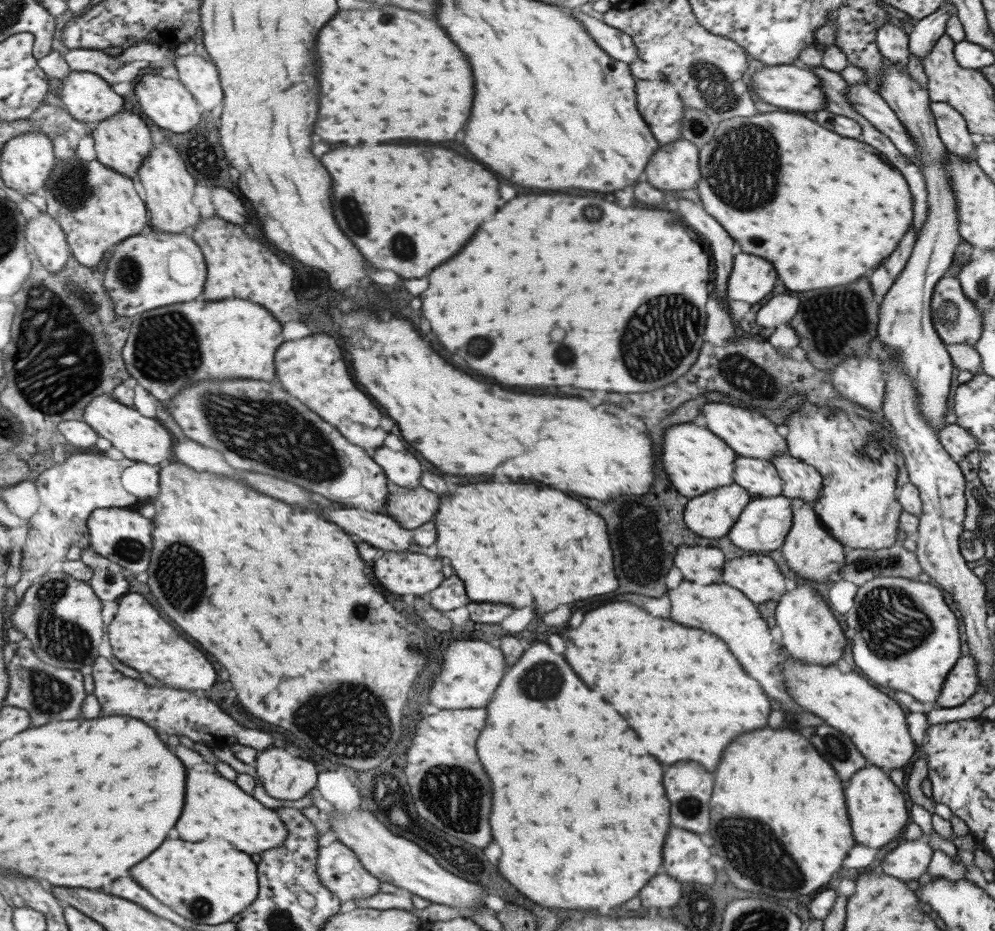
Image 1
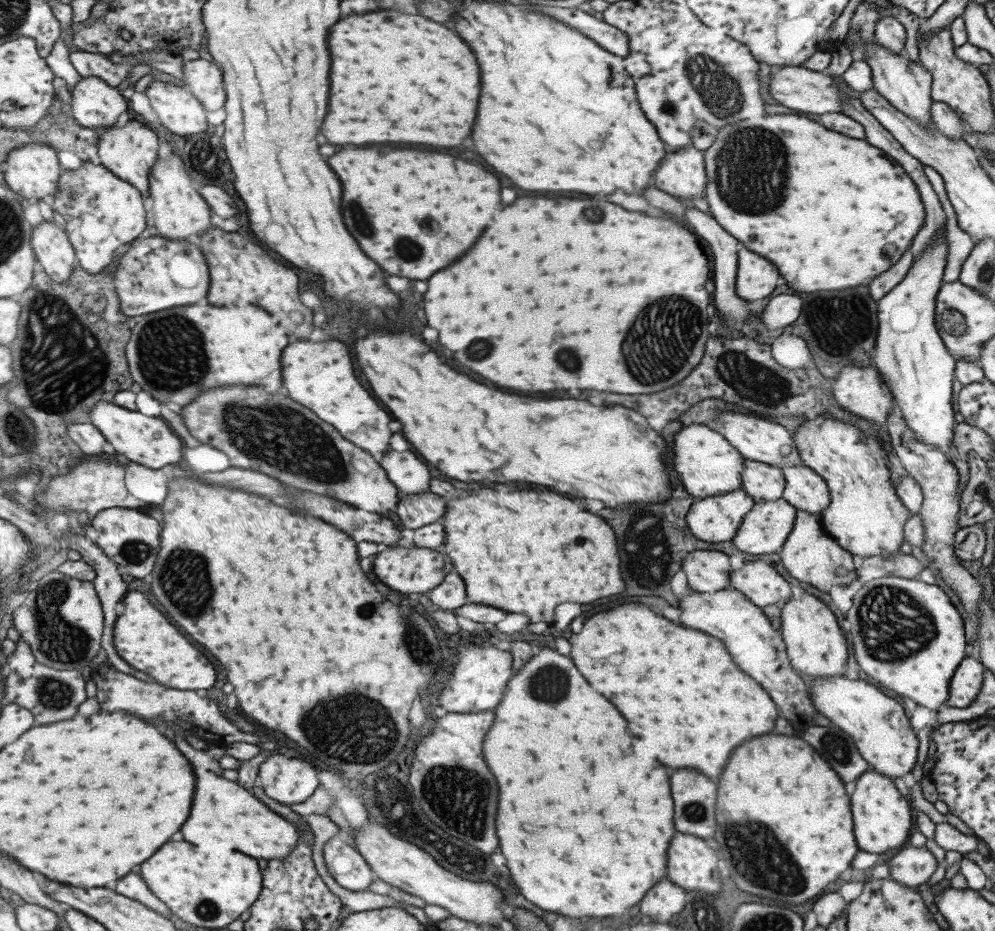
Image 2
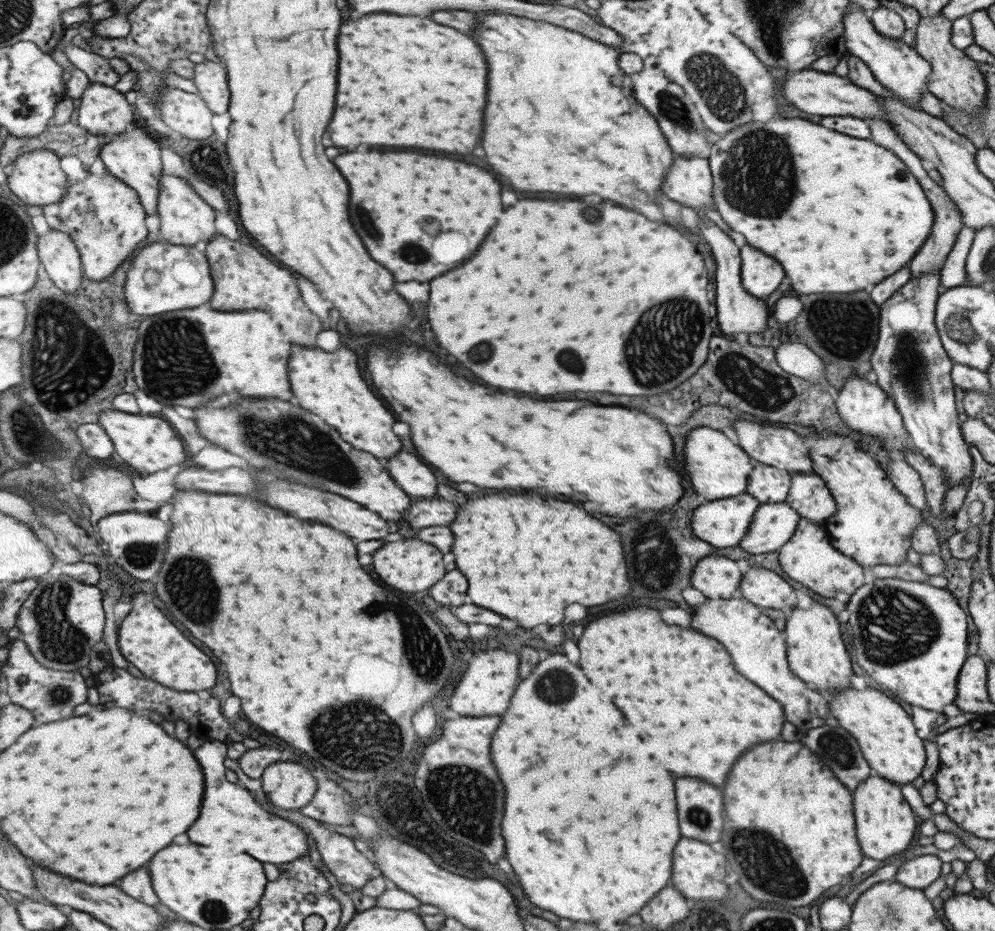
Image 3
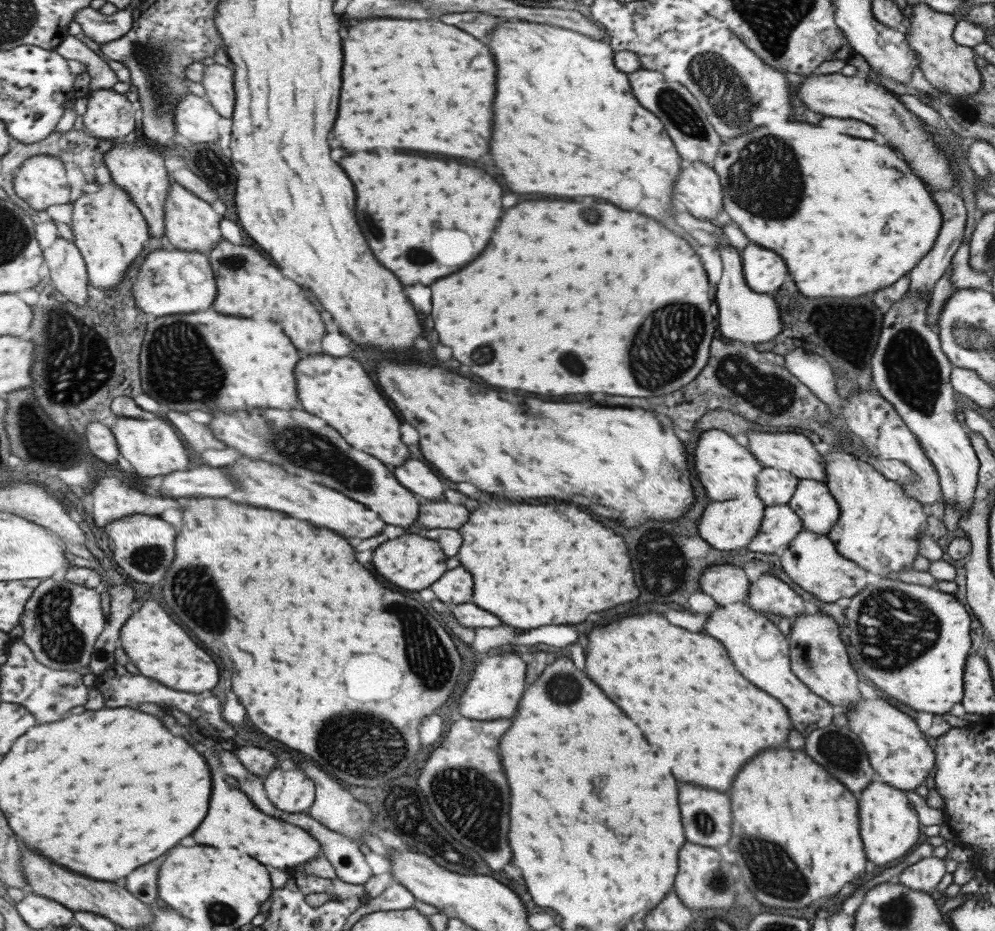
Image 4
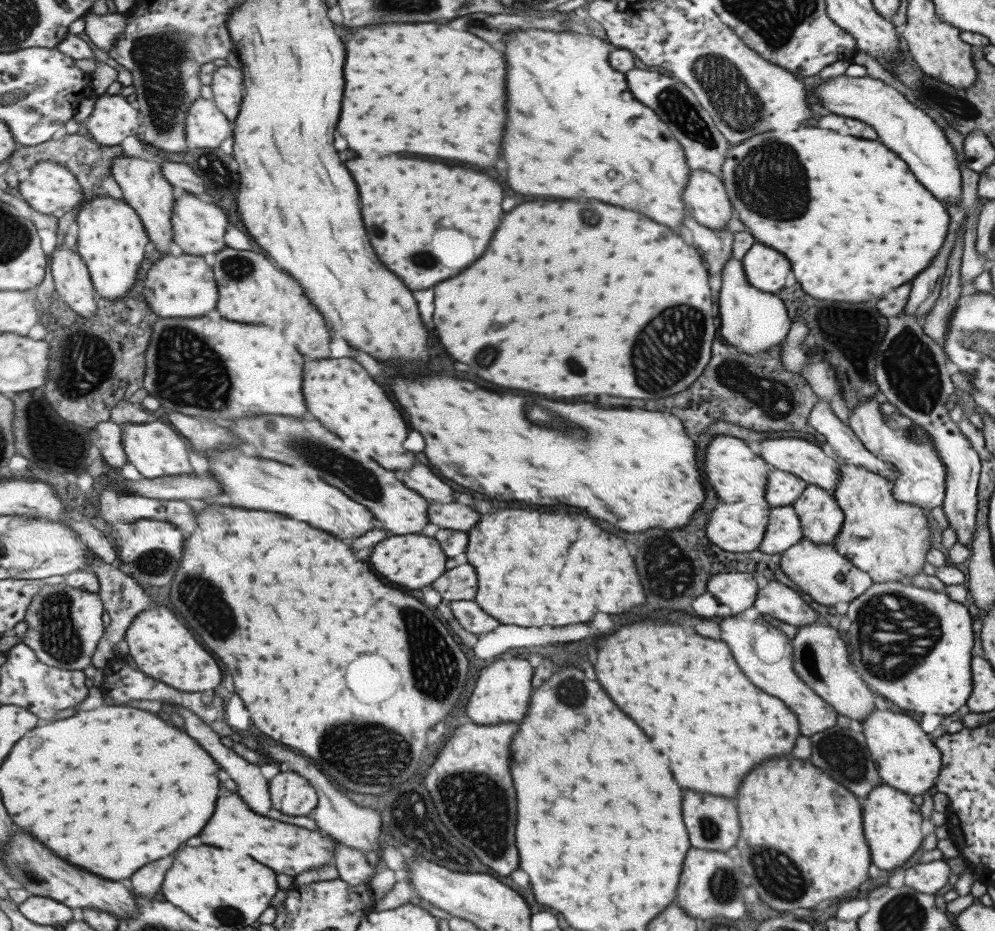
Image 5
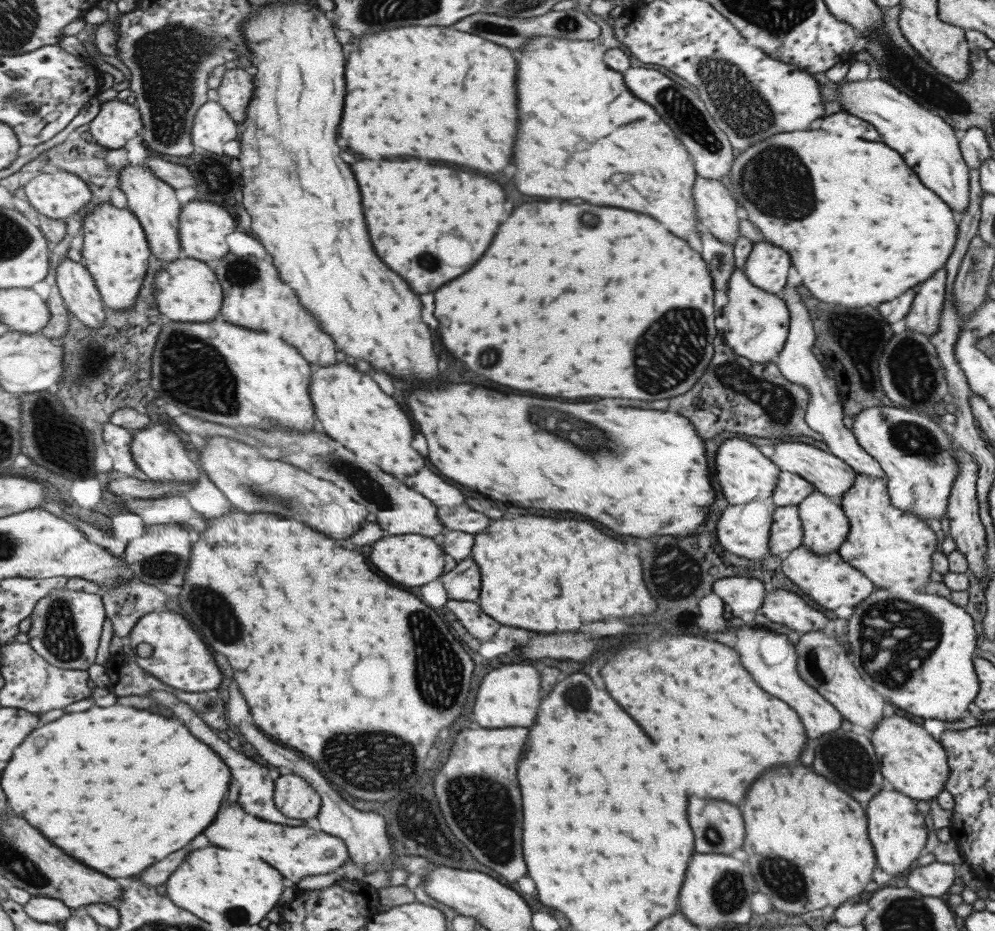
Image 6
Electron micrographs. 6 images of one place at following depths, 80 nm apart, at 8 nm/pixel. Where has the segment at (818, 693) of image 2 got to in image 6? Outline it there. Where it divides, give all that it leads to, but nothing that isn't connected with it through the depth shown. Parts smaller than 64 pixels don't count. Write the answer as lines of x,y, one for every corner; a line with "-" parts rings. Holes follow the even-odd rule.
895,714
881,717
870,732
869,742
877,755
881,776
893,790
926,803
944,790
949,774
945,751
921,725

